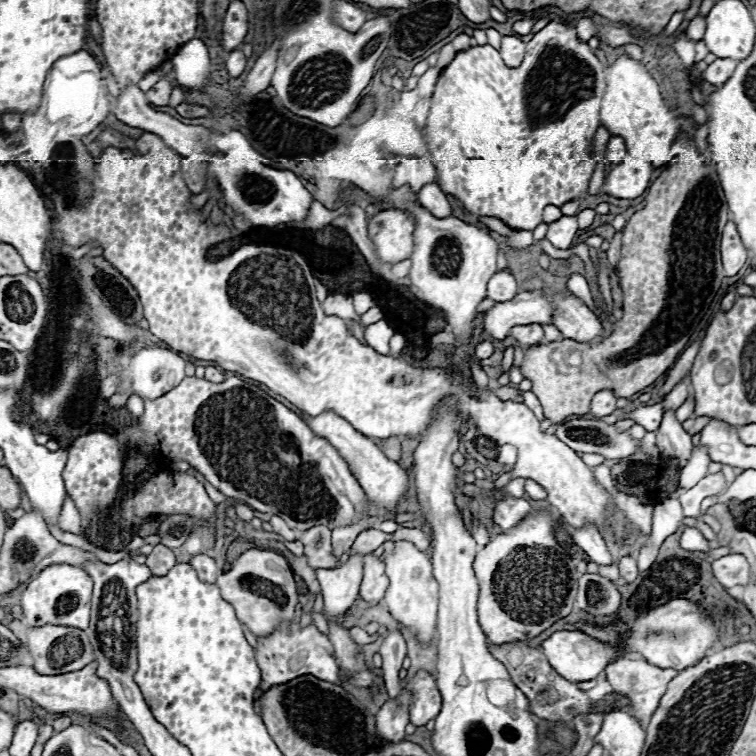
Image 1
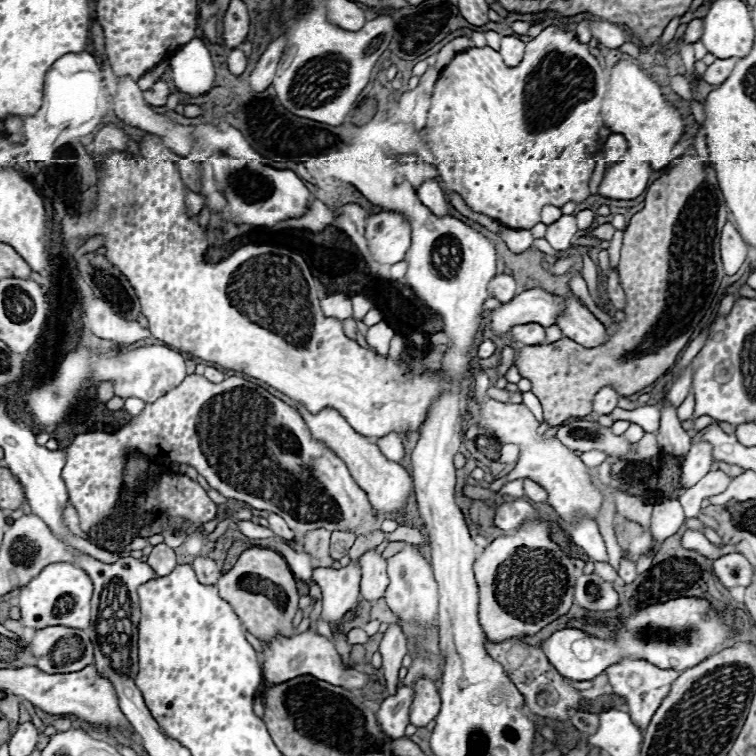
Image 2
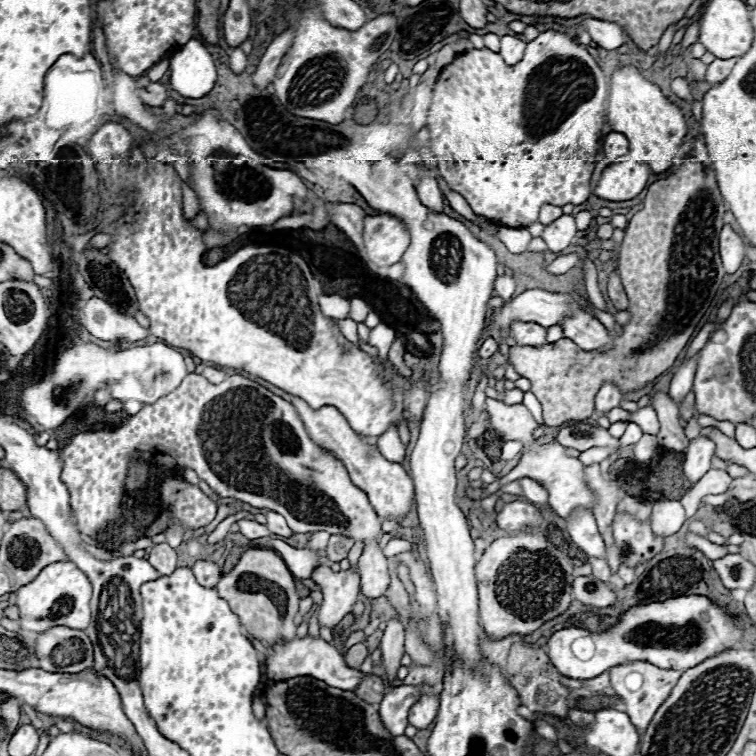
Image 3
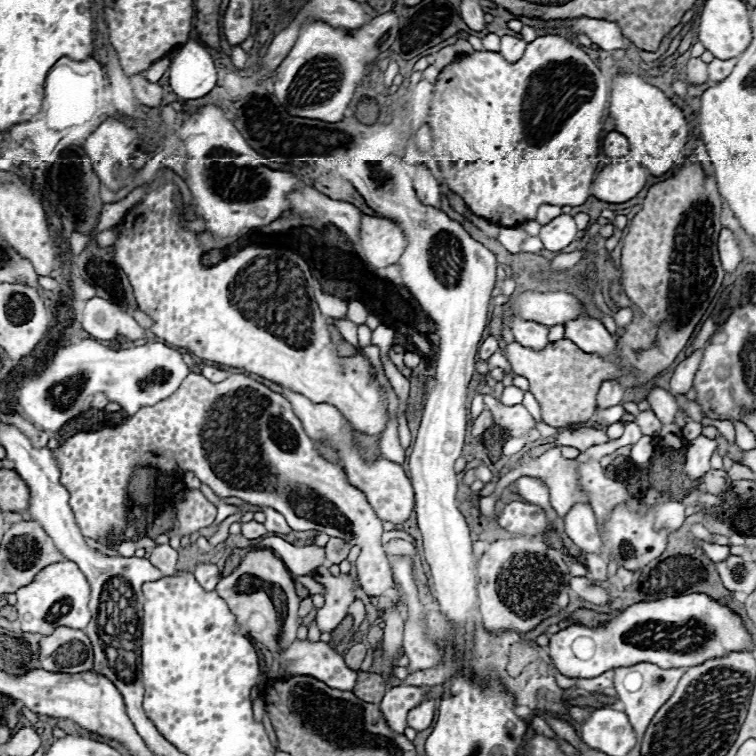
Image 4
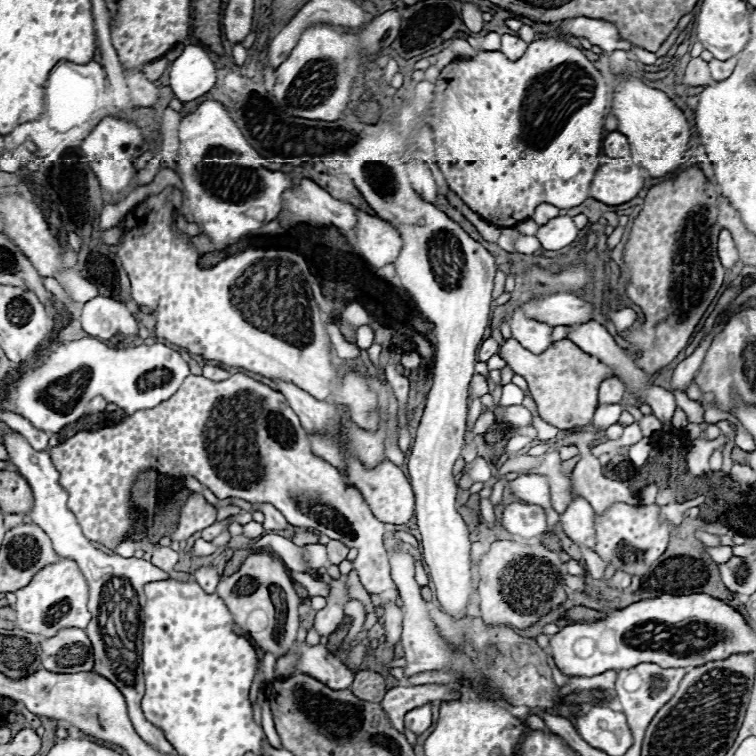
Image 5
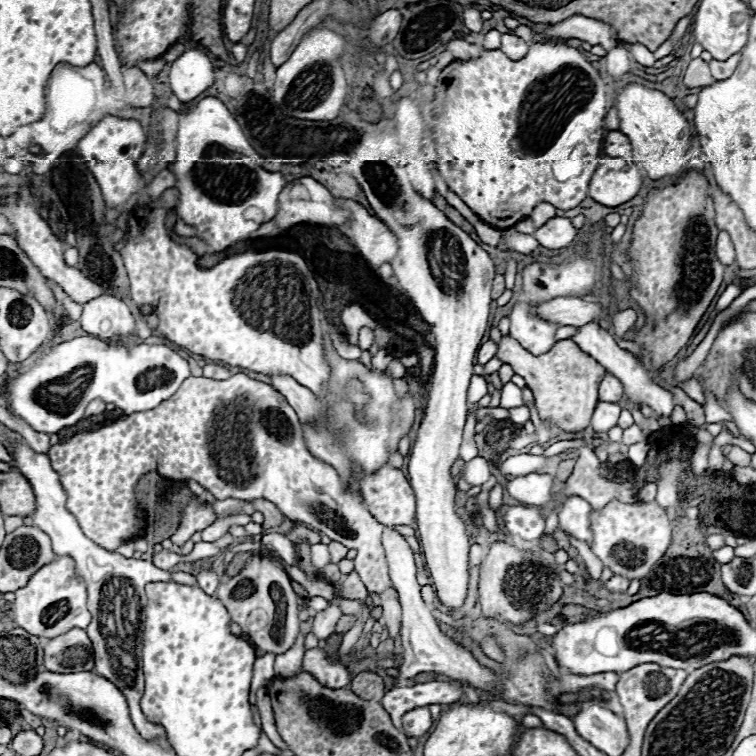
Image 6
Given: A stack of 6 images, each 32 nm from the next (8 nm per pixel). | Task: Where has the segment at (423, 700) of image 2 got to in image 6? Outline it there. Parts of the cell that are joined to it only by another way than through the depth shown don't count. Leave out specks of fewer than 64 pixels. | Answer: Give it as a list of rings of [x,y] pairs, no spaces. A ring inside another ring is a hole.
[[[426,706],[412,708],[410,712],[406,712],[406,716],[402,716],[402,730],[406,736],[420,738],[430,730],[430,726],[432,726],[432,716]]]

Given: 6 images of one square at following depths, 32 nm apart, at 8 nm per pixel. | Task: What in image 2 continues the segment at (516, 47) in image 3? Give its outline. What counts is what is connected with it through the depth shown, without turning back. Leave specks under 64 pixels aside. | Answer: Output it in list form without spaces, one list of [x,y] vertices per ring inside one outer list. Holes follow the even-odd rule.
[[[504,36],[502,38],[502,48],[500,48],[500,54],[502,54],[504,62],[508,66],[520,64],[520,60],[524,56],[524,46],[526,44],[520,38],[516,38],[516,36]]]

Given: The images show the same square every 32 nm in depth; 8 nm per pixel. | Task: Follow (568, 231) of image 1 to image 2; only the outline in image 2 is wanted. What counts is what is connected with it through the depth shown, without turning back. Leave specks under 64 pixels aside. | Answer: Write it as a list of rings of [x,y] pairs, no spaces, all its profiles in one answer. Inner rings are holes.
[[[562,216],[558,218],[554,224],[550,224],[546,228],[546,234],[544,238],[548,240],[548,244],[554,248],[554,250],[566,250],[572,246],[572,238],[574,234],[578,232],[576,228],[576,218],[574,216]]]

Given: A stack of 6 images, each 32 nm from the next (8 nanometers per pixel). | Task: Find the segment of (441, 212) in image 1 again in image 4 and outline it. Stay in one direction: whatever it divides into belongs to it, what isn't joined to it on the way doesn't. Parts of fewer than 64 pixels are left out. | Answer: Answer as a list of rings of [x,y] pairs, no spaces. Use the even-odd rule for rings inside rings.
[[[424,164],[418,166],[418,170],[412,176],[412,182],[414,182],[414,190],[416,190],[418,198],[424,204],[440,208],[440,188],[438,188],[434,176],[430,174],[430,170]]]

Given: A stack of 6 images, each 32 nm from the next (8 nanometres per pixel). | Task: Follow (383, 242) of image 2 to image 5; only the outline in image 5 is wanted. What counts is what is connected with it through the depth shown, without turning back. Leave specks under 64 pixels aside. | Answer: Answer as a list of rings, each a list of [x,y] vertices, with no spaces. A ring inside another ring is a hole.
[[[356,208],[356,216],[358,222],[354,226],[354,234],[364,260],[374,268],[392,264],[402,248],[402,240],[398,232],[388,222],[370,216],[364,210]]]

